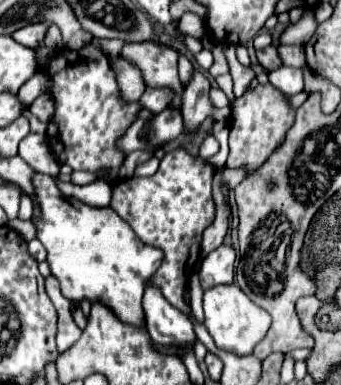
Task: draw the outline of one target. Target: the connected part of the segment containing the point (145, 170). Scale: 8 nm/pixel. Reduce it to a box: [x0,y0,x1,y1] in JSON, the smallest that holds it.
[135,157,159,177]

